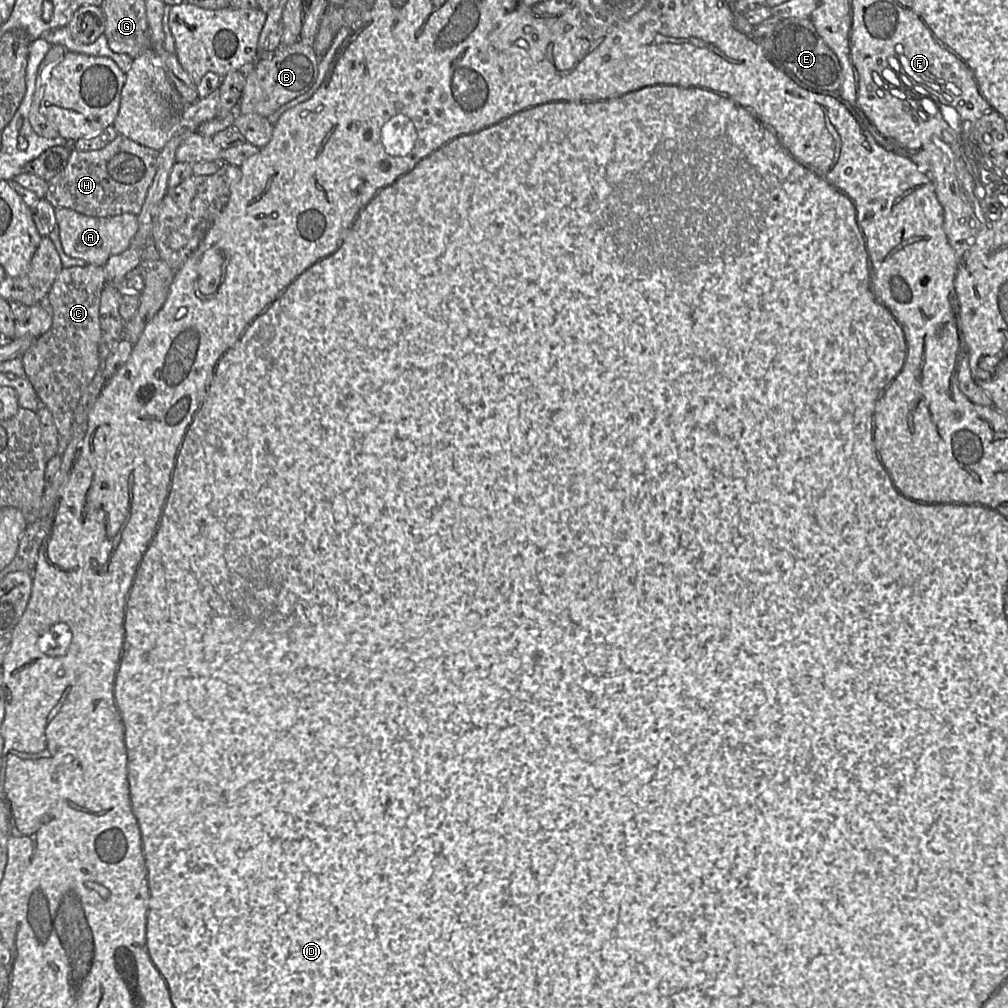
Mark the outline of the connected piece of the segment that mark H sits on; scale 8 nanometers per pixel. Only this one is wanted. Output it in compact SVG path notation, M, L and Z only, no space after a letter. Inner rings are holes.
M118 135L104 148L92 151L73 149L65 169L48 181L44 199L55 208L68 208L91 217L111 217L124 213L138 215L158 168L160 152Z

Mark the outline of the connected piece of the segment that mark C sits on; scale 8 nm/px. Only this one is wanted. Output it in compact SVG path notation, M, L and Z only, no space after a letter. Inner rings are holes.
M87 264L63 268L46 299L52 310L51 328L39 336L21 356L25 374L42 406L52 413L58 432L58 454L62 456L72 436L72 424L78 403L101 368L99 342L100 300L106 284L104 267Z

